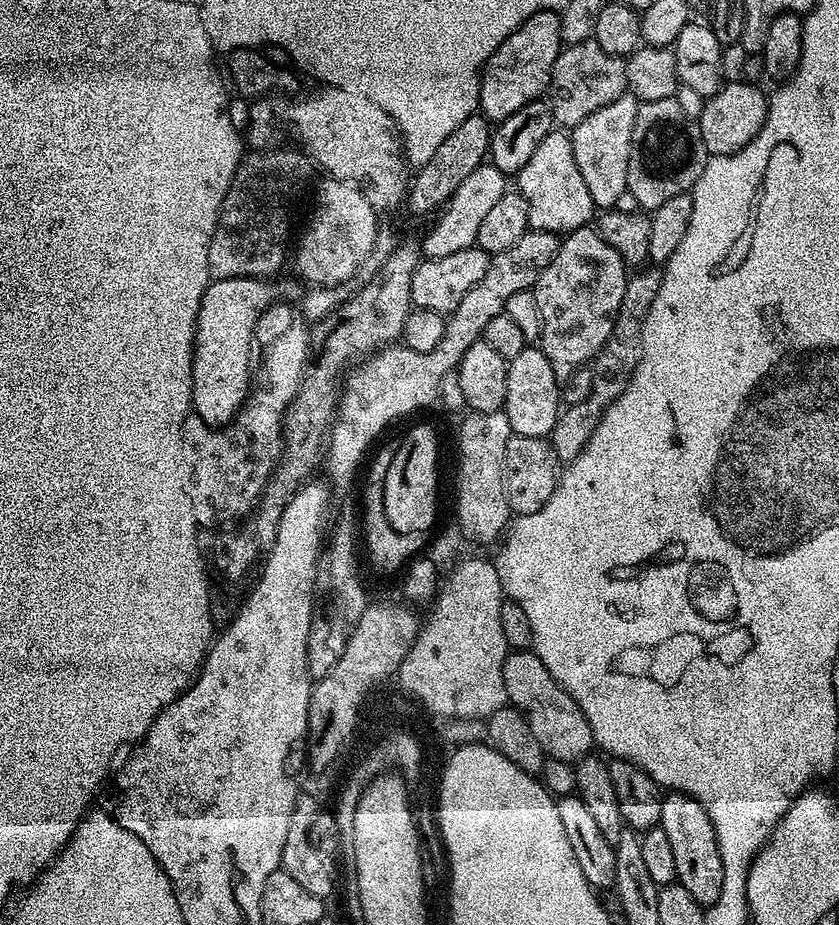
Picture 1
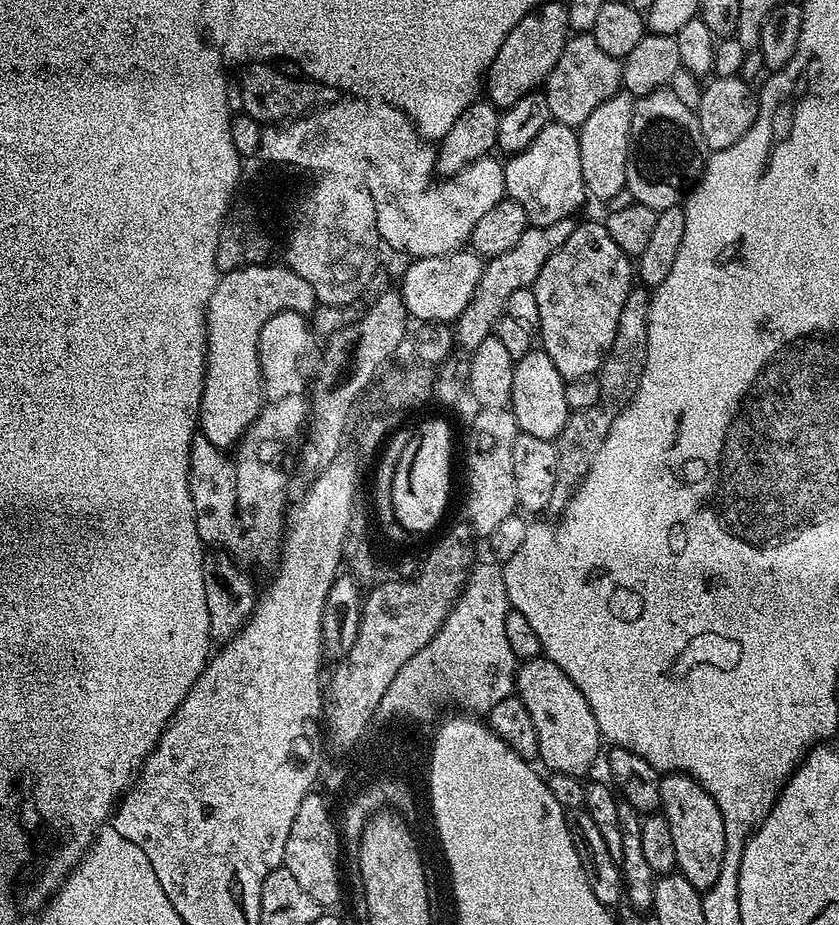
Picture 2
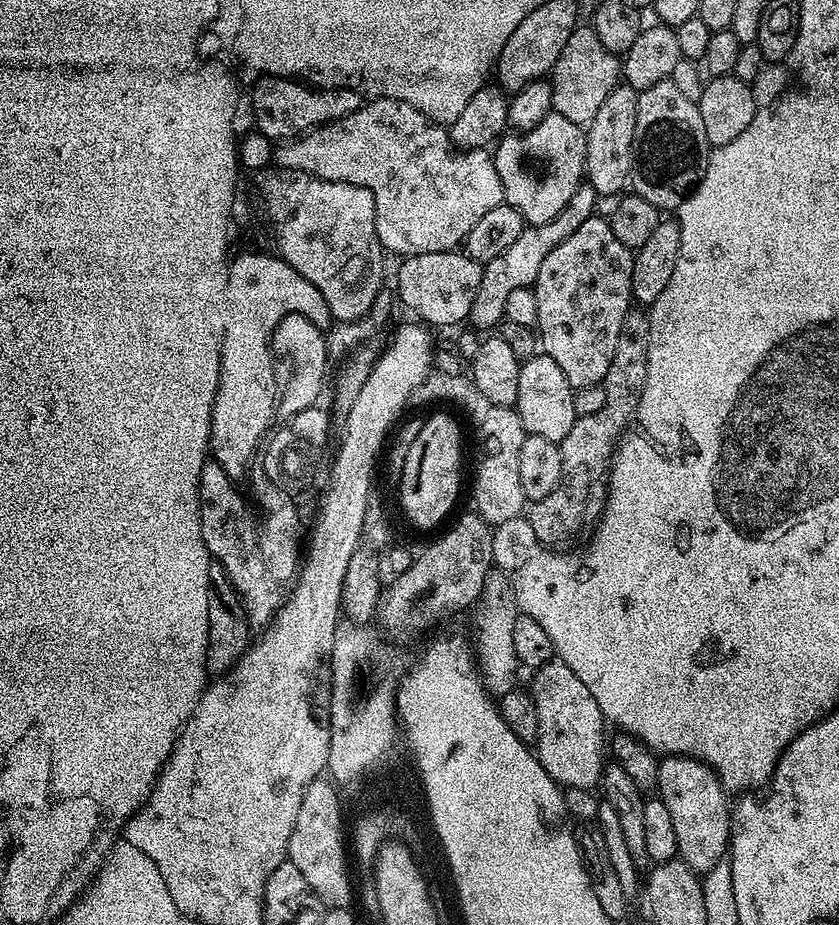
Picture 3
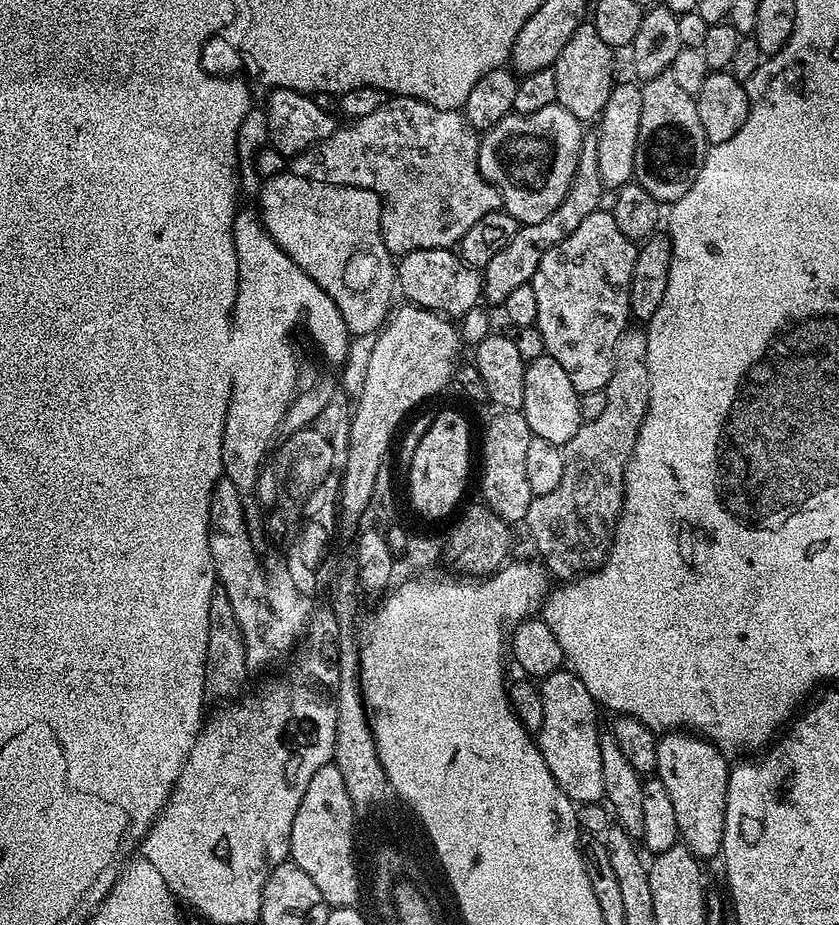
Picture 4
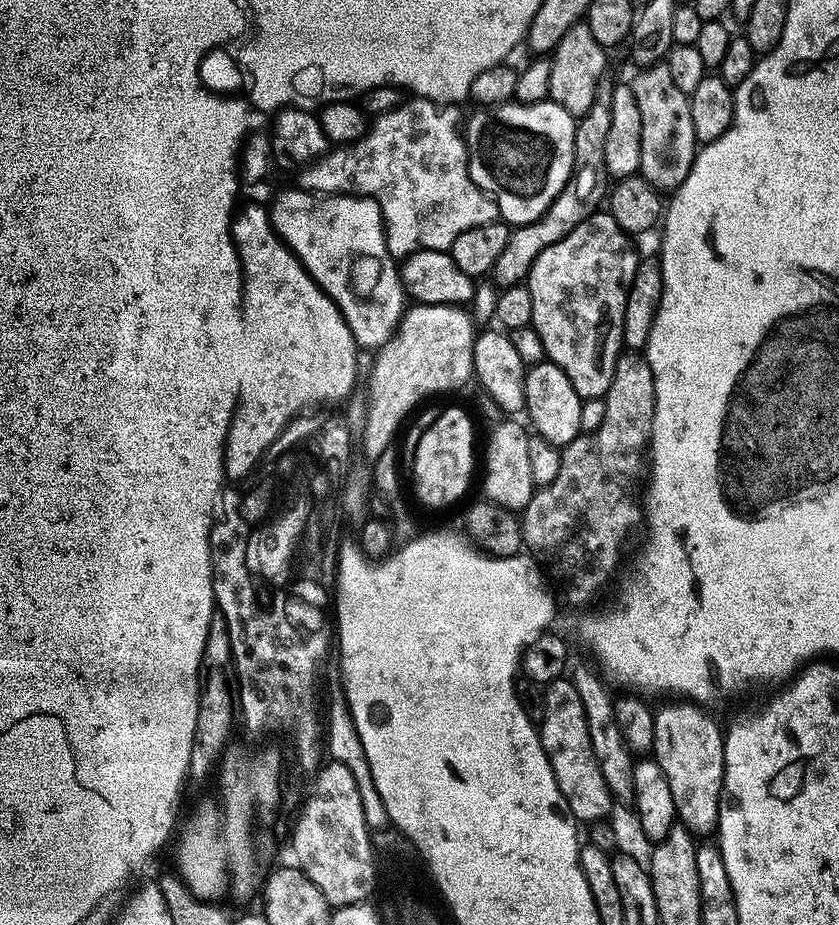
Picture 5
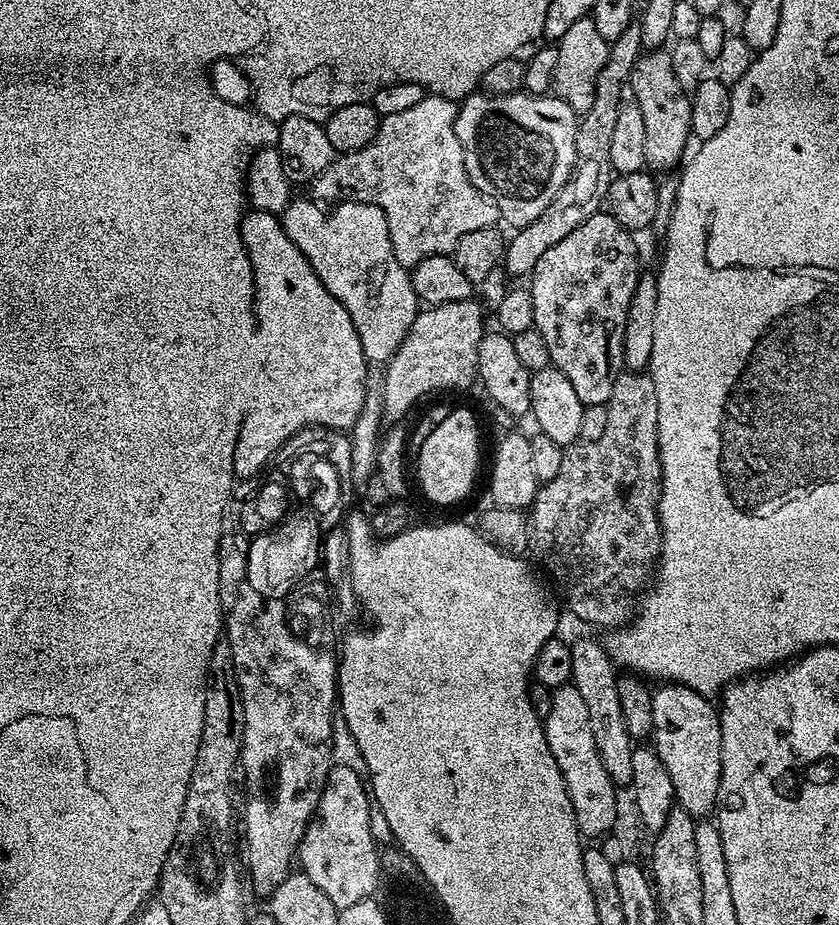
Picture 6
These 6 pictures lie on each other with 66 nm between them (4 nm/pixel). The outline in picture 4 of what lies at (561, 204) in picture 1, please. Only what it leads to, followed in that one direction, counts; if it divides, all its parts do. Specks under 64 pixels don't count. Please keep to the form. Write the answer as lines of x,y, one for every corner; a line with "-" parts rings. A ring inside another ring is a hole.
561,104
542,106
542,110
534,110
534,114
518,116
509,114
487,129
485,136
479,137
478,166
480,172
496,189
500,191
500,203
503,211
510,213
521,225
542,222
566,198
568,188
572,185
574,170
578,166
578,154
582,150
582,142
586,135
585,125
570,110

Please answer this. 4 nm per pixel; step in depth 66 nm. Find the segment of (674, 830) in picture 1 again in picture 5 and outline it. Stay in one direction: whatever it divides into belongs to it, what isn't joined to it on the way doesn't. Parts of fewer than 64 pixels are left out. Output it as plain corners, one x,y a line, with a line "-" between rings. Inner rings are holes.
691,702
672,704
655,713
654,746
651,755
666,774
666,783
674,798
679,823
693,837
717,831
720,822
720,795
724,785
724,732
703,707

